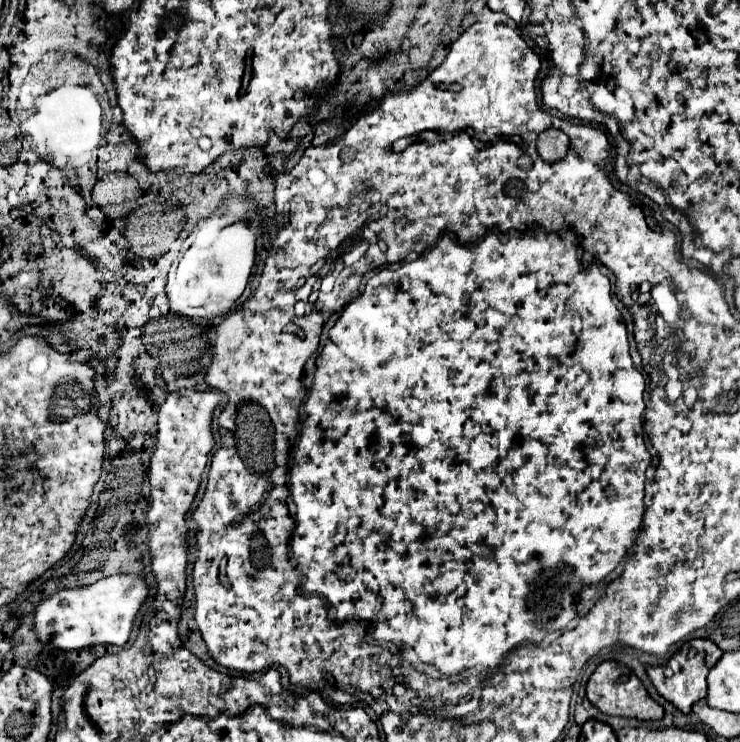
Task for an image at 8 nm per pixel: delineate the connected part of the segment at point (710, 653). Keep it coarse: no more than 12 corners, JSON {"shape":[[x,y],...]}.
{"shape":[[692,639],[680,667],[650,667],[656,691],[684,715],[706,697],[706,675],[722,657]]}

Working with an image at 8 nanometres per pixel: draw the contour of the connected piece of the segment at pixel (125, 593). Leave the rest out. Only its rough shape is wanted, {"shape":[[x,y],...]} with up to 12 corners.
{"shape":[[112,575],[40,601],[34,631],[60,651],[124,645],[148,589]]}

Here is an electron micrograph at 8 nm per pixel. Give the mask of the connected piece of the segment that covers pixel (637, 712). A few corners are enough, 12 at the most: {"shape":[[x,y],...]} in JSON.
{"shape":[[598,665],[586,695],[604,715],[660,721],[664,709],[626,667]]}

